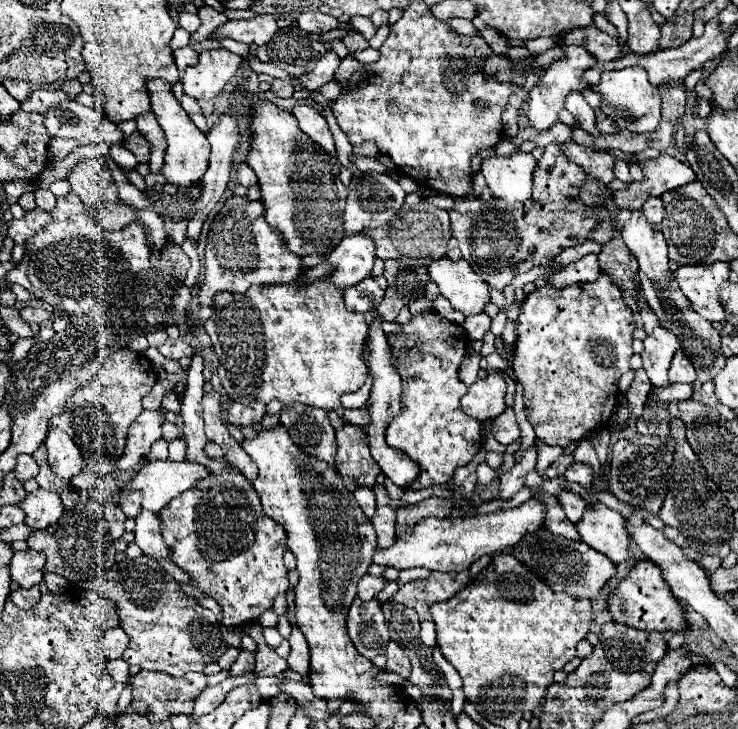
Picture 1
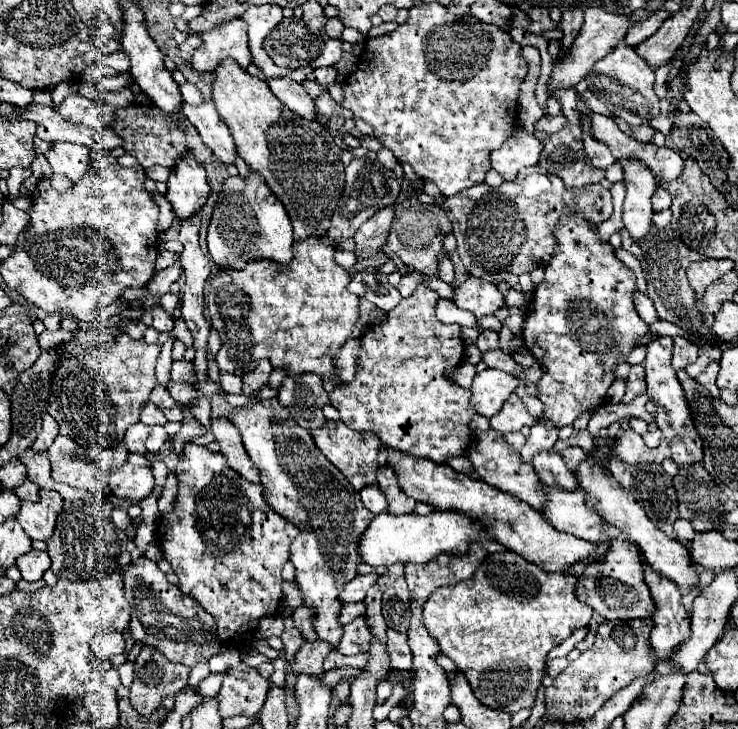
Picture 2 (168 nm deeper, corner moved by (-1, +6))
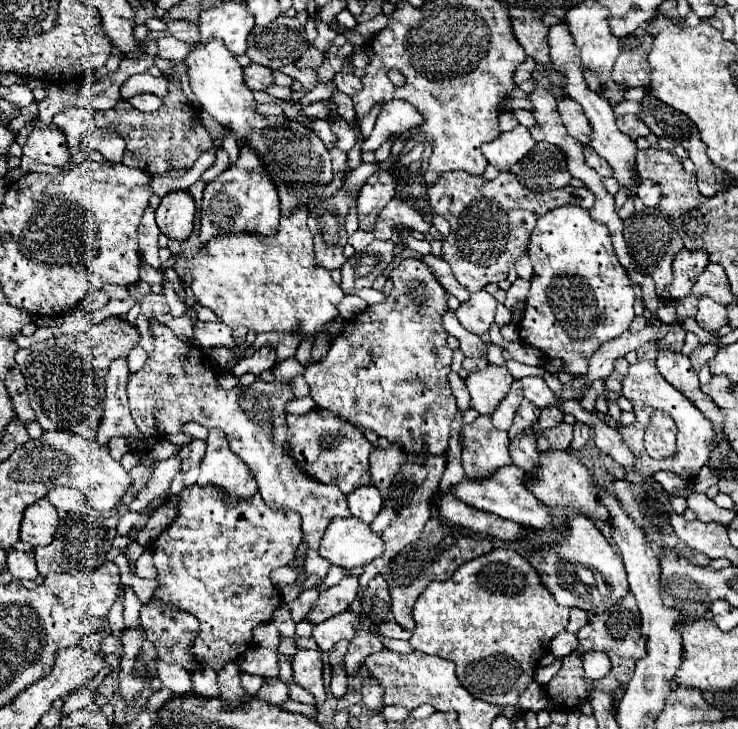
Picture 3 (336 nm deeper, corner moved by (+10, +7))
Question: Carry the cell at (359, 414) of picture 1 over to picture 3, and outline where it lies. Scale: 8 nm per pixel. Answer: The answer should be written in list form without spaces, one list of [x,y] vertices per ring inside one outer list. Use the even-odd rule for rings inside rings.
[[[403,259],[391,273],[391,281],[393,291],[387,301],[369,305],[363,313],[351,319],[343,327],[343,333],[331,341],[327,357],[319,363],[311,363],[303,375],[319,409],[329,409],[355,427],[375,431],[379,437],[389,439],[405,453],[443,455],[449,443],[451,423],[457,415],[457,403],[447,381],[453,351],[447,345],[449,333],[441,323],[441,315],[447,309],[447,293],[419,259]]]

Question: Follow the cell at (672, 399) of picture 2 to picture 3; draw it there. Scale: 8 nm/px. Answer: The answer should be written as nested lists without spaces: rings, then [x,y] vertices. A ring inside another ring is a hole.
[[[645,343],[637,349],[639,359],[637,359],[635,365],[629,367],[629,373],[623,379],[623,391],[621,393],[633,403],[637,423],[647,425],[647,421],[651,421],[655,411],[663,411],[675,421],[675,427],[677,427],[677,453],[675,453],[673,459],[663,459],[663,461],[653,459],[653,473],[665,469],[665,471],[677,473],[683,479],[693,479],[693,477],[697,477],[697,473],[701,471],[701,467],[707,463],[707,459],[711,455],[711,445],[715,441],[715,433],[713,433],[711,423],[701,413],[697,413],[693,403],[681,391],[677,391],[673,385],[669,385],[661,377],[661,373],[657,373],[657,365],[655,365],[657,353],[659,351],[657,351],[655,343]]]

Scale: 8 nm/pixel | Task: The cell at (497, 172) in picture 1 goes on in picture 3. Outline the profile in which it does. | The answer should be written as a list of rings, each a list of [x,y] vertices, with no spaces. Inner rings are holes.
[[[519,125],[509,133],[501,133],[495,141],[485,143],[483,155],[491,165],[505,171],[511,165],[515,165],[525,153],[529,153],[533,145],[535,145],[535,139],[531,137],[529,129]]]

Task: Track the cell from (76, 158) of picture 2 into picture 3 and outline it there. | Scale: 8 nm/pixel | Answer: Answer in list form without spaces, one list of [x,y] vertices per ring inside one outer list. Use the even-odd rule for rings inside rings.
[[[33,129],[23,147],[23,155],[55,167],[69,163],[69,147],[65,135],[59,129]]]

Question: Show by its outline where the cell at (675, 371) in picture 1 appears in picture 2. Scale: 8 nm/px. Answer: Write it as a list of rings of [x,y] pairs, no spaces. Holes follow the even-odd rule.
[[[674,338],[674,356],[672,356],[672,366],[676,370],[686,368],[688,364],[692,364],[698,358],[698,348],[688,342],[686,338]]]

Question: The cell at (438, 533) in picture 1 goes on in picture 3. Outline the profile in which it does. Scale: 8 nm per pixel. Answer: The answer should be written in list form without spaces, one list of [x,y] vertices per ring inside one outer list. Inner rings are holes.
[[[357,517],[333,519],[319,547],[321,557],[347,569],[365,567],[373,559],[381,557],[383,551],[383,537],[363,521],[357,521]]]

